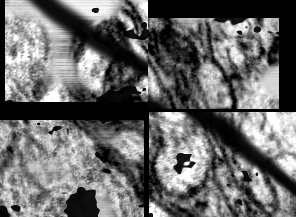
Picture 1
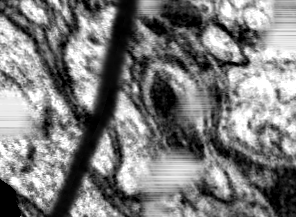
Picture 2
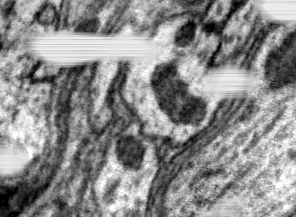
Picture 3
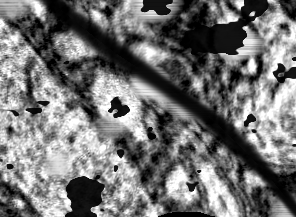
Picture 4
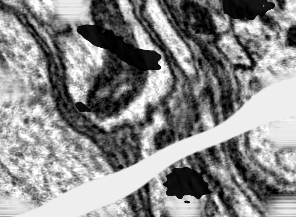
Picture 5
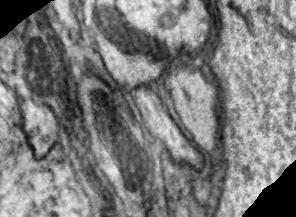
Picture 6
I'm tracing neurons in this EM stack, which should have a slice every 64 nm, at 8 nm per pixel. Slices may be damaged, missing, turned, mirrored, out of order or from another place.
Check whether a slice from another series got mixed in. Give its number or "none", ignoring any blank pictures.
none

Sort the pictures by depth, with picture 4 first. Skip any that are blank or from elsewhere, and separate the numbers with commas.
4, 6, 2, 1, 5, 3

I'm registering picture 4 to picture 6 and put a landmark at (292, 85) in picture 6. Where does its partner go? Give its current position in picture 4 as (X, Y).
(37, 180)

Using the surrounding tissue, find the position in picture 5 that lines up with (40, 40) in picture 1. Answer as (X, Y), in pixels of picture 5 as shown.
(16, 57)

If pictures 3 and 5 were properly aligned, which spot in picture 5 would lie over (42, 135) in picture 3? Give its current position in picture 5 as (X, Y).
(253, 147)

